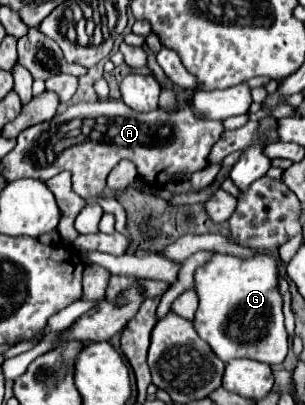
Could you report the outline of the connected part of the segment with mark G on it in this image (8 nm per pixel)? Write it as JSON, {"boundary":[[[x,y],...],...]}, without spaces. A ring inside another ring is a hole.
{"boundary":[[[256,252],[250,260],[216,254],[194,274],[194,288],[200,298],[194,328],[222,360],[250,358],[264,364],[282,364],[288,352],[288,332],[284,328],[282,298],[278,294],[278,262]]]}

